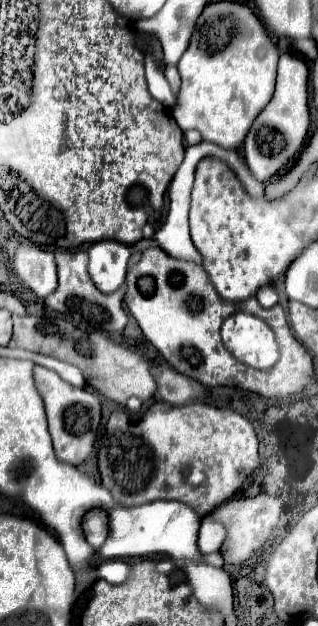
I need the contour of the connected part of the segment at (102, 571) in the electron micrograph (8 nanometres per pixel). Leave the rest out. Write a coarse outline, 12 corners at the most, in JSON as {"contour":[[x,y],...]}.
{"contour":[[106,560],[98,566],[98,576],[108,582],[126,582],[128,564]]}

